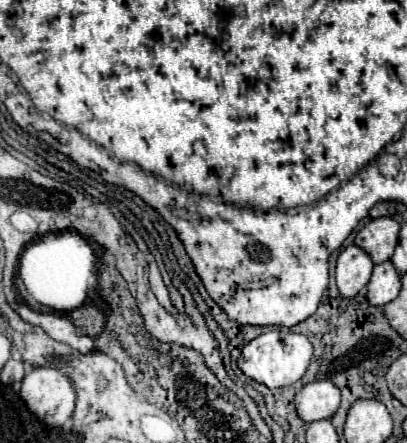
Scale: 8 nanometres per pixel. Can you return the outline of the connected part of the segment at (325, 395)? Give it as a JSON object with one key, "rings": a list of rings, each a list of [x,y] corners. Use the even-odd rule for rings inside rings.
{"rings":[[[330,382],[306,384],[294,398],[296,412],[304,422],[330,420],[340,406],[340,390]]]}

